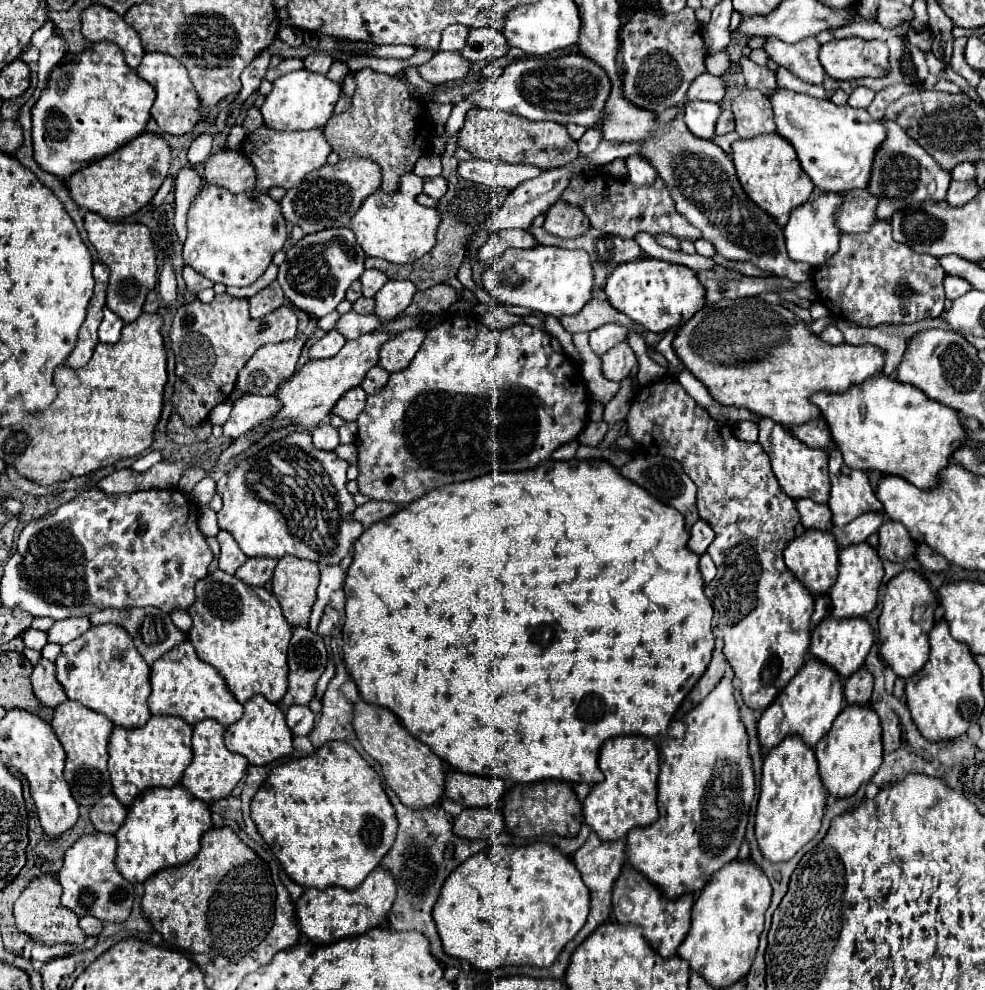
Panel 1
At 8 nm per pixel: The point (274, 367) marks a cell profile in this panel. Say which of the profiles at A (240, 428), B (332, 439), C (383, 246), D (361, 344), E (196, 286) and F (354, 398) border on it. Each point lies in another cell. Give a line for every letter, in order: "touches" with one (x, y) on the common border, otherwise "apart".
A: touches (261, 394)
B: apart
C: apart
D: touches (286, 382)
E: apart
F: apart

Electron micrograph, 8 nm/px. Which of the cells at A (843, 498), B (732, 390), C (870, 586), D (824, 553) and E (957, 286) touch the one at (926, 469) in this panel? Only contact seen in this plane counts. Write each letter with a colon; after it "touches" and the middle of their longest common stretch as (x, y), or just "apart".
A: touches (846, 463)
B: touches (836, 391)
C: apart
D: apart
E: apart

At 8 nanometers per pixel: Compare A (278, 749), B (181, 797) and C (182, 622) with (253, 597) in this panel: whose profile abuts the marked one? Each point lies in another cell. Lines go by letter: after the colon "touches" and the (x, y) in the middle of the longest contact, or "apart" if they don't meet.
A: touches (263, 696)
B: apart
C: touches (192, 621)

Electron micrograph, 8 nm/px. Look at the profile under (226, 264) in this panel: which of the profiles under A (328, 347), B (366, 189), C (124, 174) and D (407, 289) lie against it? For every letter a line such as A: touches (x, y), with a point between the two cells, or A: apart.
A: apart
B: touches (282, 213)
C: apart
D: apart

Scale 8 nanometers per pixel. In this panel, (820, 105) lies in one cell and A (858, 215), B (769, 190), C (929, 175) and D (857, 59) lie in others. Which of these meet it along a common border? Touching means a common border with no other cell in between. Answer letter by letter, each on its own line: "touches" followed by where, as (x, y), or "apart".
A: touches (856, 188)
B: touches (797, 158)
C: touches (877, 152)
D: apart

